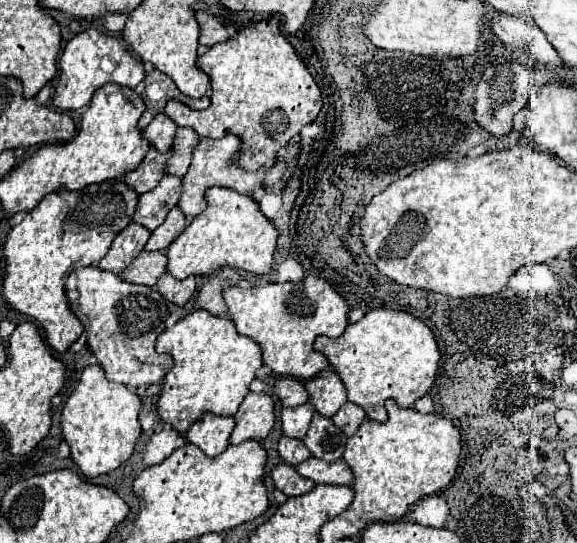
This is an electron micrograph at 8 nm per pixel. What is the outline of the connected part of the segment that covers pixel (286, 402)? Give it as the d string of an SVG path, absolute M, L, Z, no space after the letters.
M280 378L274 384L274 392L278 394L282 406L300 406L308 402L308 394L302 386L302 382L294 380L294 378Z

